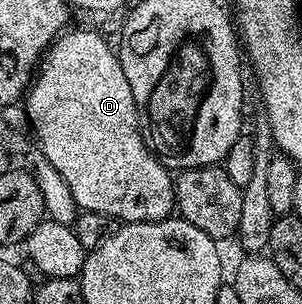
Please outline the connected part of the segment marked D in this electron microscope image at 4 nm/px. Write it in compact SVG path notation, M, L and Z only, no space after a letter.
M67 29L42 55L25 95L26 114L34 125L39 148L67 181L79 211L95 210L117 218L119 223L159 222L175 213L174 178L171 171L146 146L138 125L138 109L132 87L118 59L117 49L94 30Z

